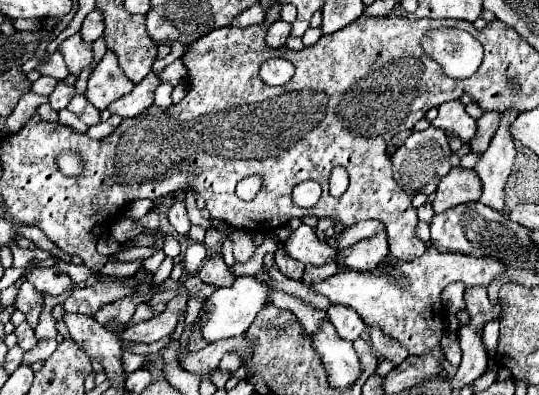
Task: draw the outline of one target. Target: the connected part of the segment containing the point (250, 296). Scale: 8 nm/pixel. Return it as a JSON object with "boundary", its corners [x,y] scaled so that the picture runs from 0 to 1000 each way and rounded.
{"boundary":[[[440,699],[436,714],[421,729],[406,729],[384,765],[384,790],[373,800],[373,846],[384,866],[403,866],[414,856],[455,846],[466,825],[469,805],[481,785],[488,785],[492,770],[499,770],[499,739],[503,724],[495,714],[484,714],[473,699]]]}

